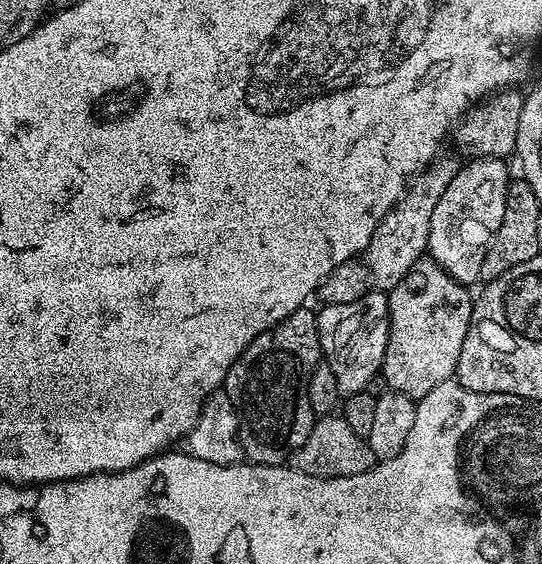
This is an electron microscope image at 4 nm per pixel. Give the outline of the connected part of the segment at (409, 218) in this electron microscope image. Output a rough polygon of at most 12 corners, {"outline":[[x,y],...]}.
{"outline":[[440,155],[410,182],[361,254],[389,291],[427,253],[429,219],[461,161]]}

